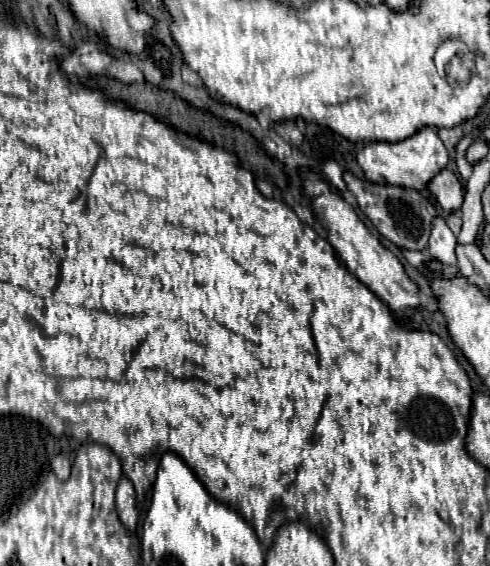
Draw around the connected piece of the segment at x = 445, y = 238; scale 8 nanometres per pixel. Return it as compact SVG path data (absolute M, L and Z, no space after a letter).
M439 217L439 221L435 221L435 229L431 231L431 239L427 245L427 253L429 257L441 261L443 265L455 265L455 235L451 233L451 229L445 225L443 217Z

